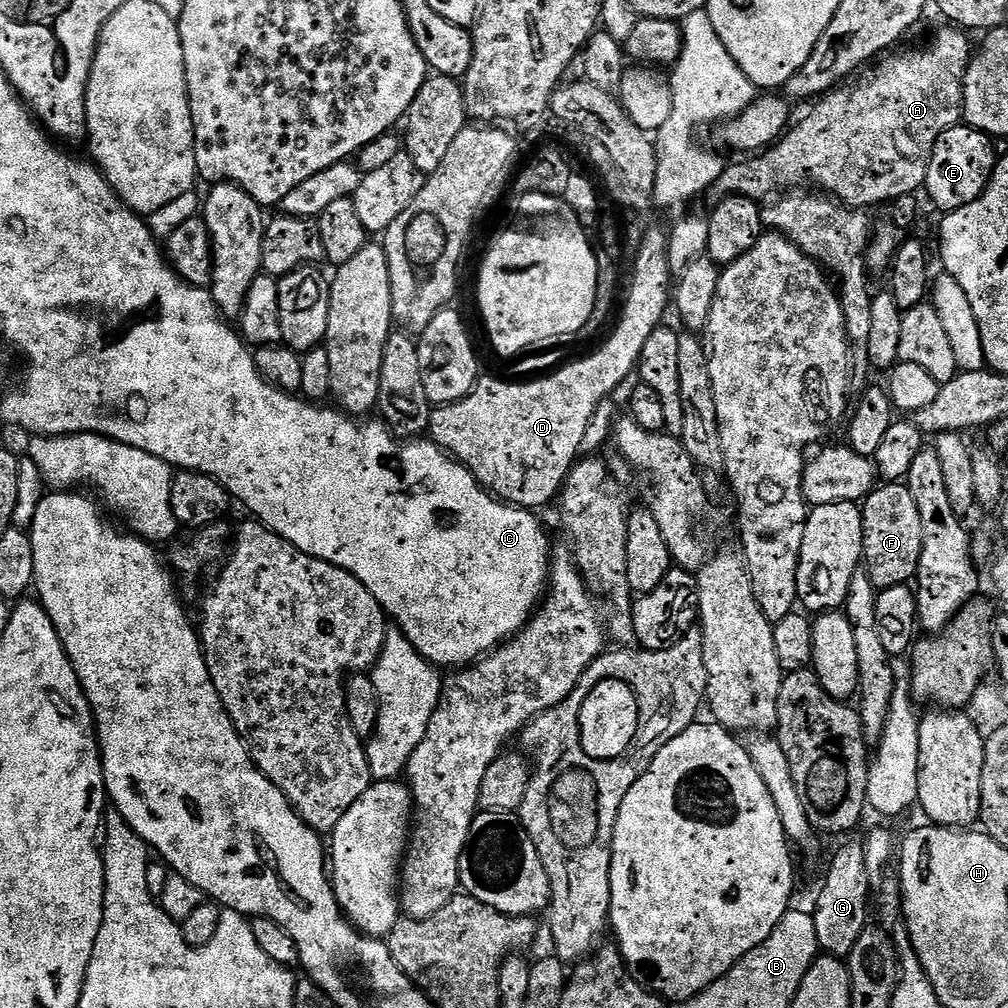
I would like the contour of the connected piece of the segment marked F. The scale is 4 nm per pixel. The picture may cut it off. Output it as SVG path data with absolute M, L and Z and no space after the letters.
M884 482L862 501L864 513L863 567L876 589L908 584L915 577L922 554L922 518L907 483Z

